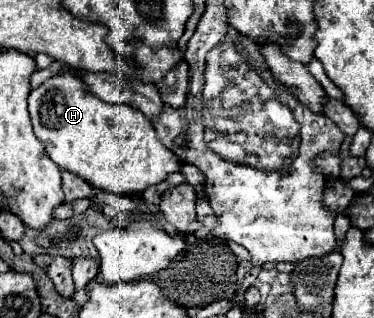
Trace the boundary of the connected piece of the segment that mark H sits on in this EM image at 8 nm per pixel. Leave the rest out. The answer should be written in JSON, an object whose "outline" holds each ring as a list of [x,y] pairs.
{"outline":[[[72,72],[64,76],[52,76],[40,88],[32,90],[28,96],[28,110],[36,138],[44,144],[50,160],[54,160],[60,170],[68,170],[80,176],[92,188],[98,188],[102,192],[114,192],[120,196],[134,196],[142,194],[148,186],[164,182],[168,174],[180,172],[180,160],[156,138],[156,130],[140,110],[122,104],[108,104],[96,98],[94,94],[84,90],[82,80]]]}

